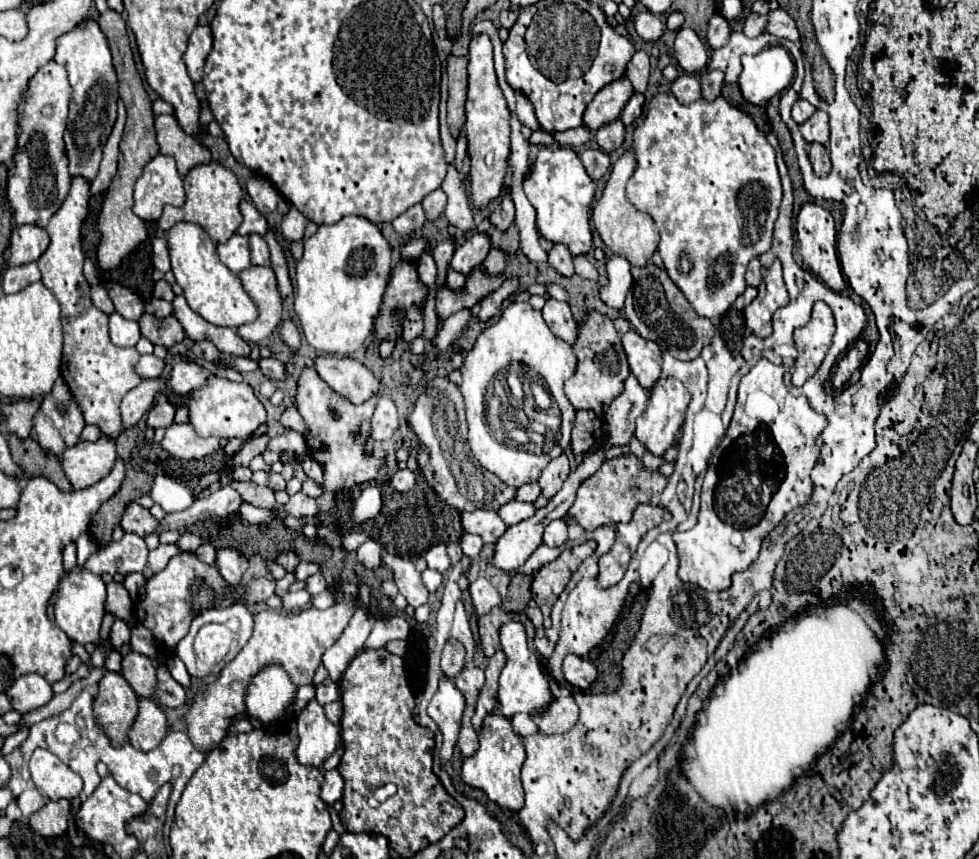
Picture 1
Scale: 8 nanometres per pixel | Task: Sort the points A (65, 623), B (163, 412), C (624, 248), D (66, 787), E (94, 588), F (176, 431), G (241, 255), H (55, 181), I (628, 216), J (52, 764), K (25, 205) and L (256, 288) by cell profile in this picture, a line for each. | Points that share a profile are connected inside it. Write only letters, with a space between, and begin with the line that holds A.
A E
B
C I
D J
F
G
H K
L

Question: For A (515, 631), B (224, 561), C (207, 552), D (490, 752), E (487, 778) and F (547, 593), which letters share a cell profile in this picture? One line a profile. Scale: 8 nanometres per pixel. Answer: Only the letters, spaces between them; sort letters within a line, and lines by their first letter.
A
B
C
D E
F

